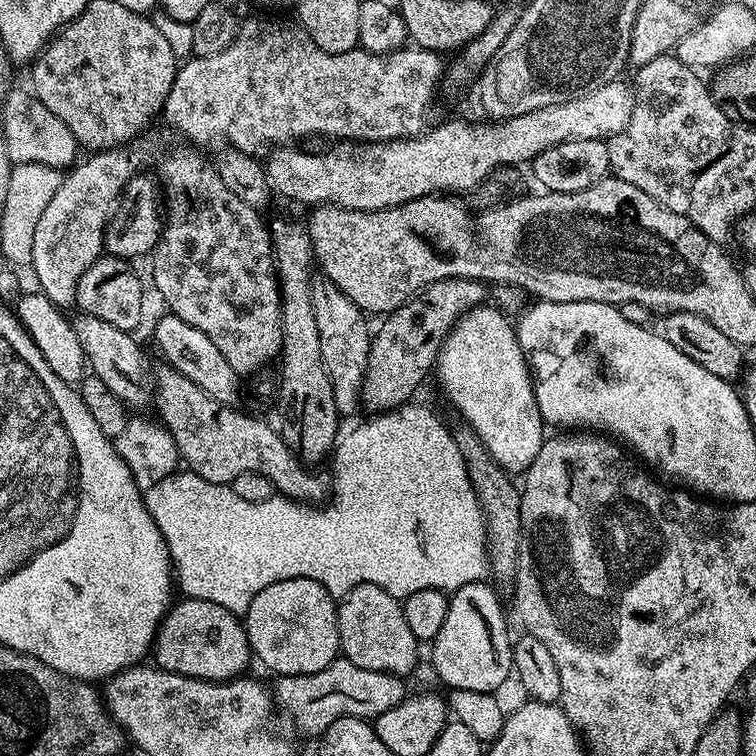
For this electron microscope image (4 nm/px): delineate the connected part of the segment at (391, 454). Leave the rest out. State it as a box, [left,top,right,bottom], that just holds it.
[143,402,489,614]

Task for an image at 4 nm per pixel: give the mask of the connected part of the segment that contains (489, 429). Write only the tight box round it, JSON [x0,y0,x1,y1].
[434,307,546,474]

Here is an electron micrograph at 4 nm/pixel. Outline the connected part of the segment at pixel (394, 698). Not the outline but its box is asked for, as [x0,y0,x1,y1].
[275,658,406,738]

